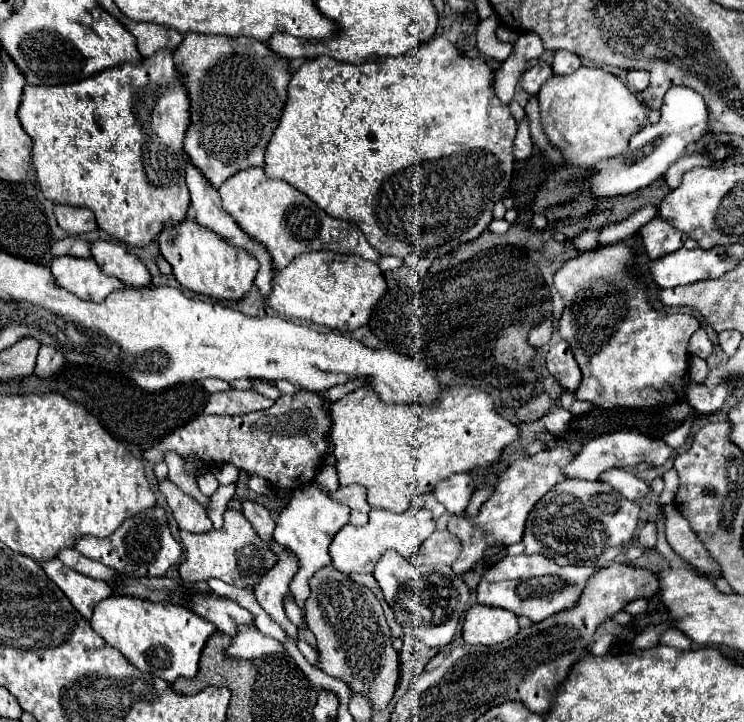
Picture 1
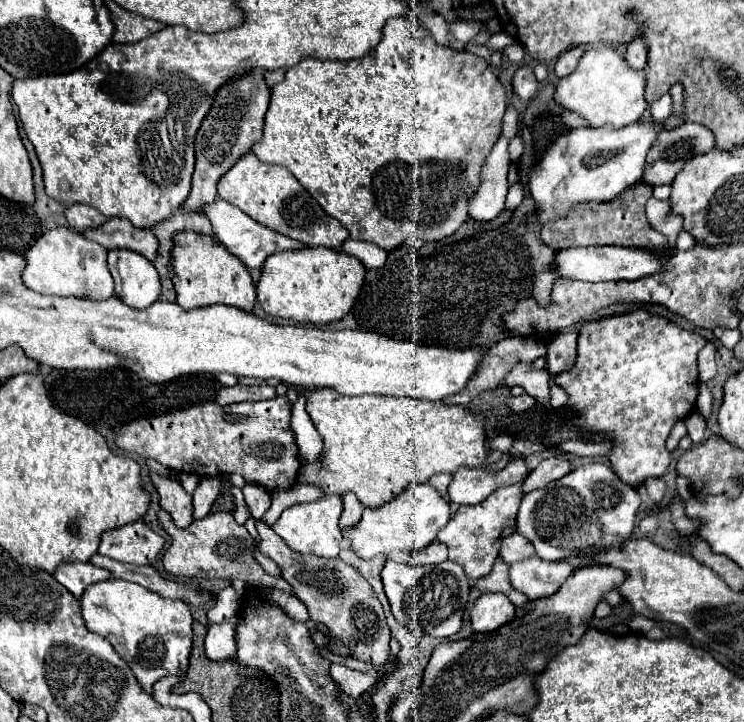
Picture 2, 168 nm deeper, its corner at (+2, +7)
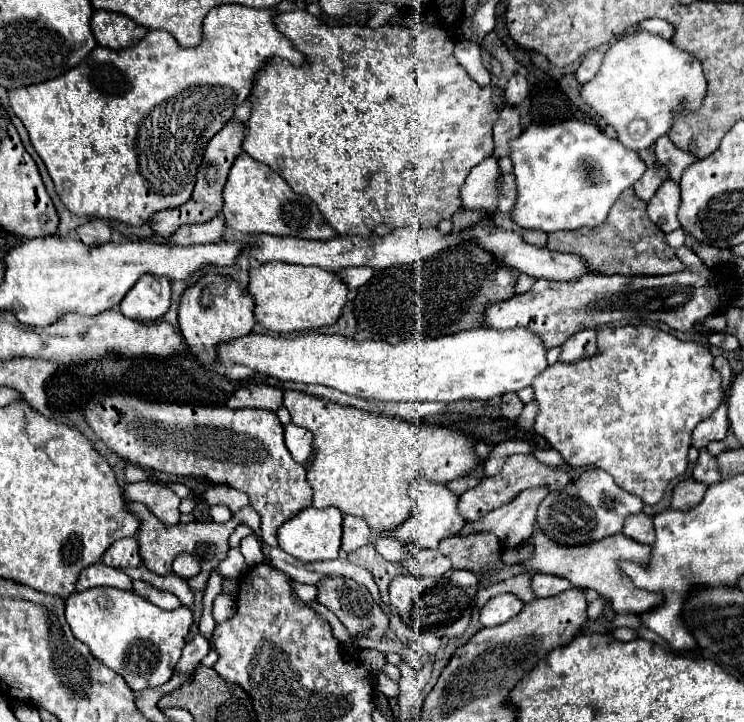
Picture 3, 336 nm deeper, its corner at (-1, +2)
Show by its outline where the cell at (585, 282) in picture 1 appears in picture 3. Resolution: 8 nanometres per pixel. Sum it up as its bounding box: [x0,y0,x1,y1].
[533,326,725,504]

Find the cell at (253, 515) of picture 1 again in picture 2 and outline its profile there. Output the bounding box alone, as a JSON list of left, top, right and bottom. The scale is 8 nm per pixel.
[256,521,390,669]

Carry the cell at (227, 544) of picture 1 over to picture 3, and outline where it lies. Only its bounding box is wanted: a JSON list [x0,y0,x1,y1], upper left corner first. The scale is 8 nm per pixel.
[125,502,261,592]

